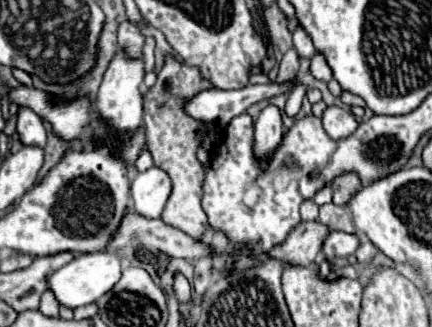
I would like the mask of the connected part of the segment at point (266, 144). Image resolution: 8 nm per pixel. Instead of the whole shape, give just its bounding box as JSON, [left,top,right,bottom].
[254,104,284,164]

